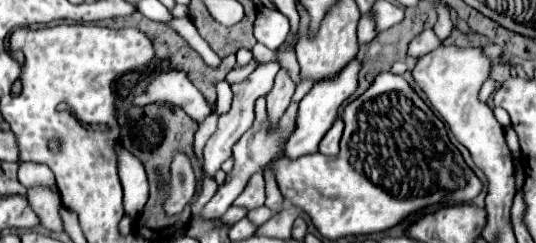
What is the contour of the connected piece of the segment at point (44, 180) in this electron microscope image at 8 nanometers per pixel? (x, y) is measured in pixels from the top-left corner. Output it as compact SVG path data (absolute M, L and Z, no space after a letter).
M22 161L20 163L20 169L18 169L18 181L24 187L32 187L32 185L52 185L52 187L56 187L54 173L44 163Z

